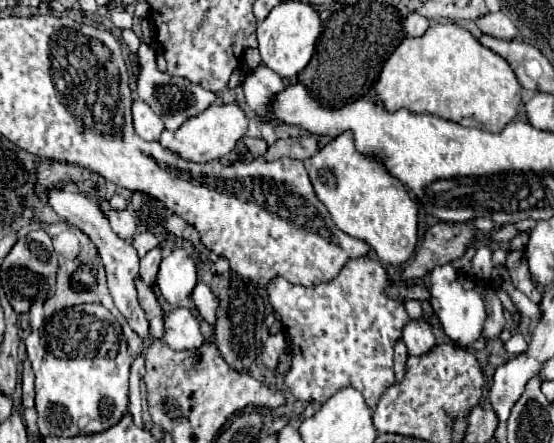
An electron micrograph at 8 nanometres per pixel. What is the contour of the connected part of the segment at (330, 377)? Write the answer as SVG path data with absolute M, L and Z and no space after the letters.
M366 256L358 260L350 260L350 264L346 264L342 272L328 284L304 288L304 286L290 284L286 280L272 280L272 284L268 286L270 304L278 312L284 330L292 340L292 350L290 350L292 368L286 374L284 382L298 400L304 402L316 400L324 404L340 388L354 386L364 394L366 404L372 410L376 408L384 390L396 382L392 370L392 354L394 354L392 348L402 338L402 326L410 320L404 310L404 304L386 298L384 288L388 284L390 282L384 266L378 260L370 260Z

